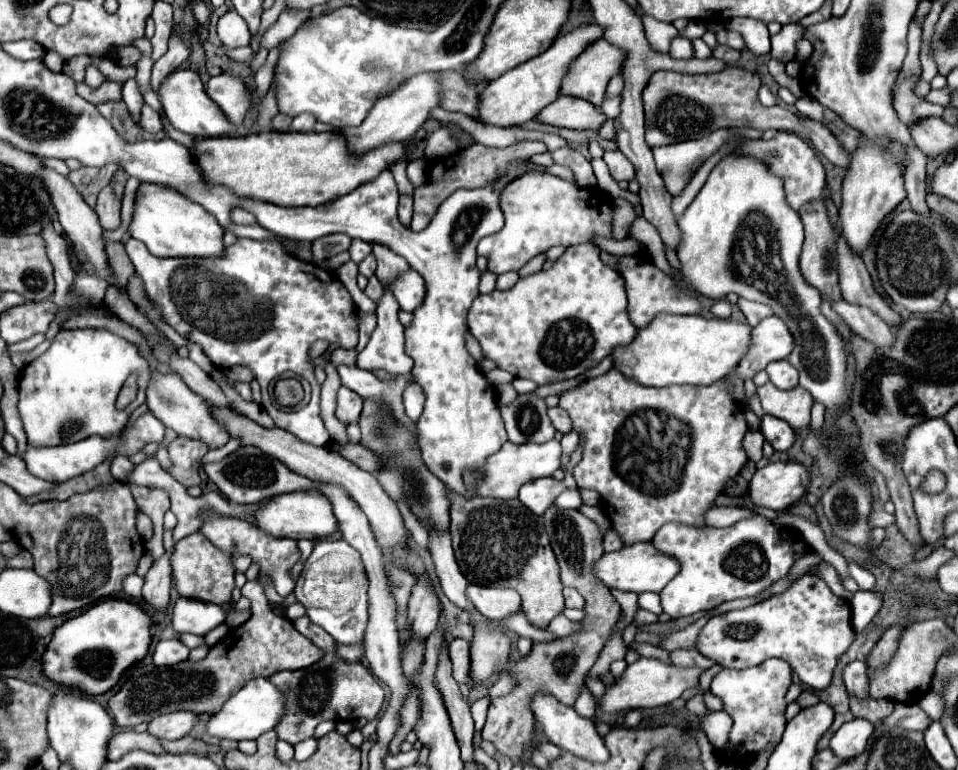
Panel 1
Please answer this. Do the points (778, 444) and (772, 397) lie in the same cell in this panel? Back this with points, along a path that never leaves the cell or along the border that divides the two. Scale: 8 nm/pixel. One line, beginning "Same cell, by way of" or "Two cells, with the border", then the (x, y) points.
Two cells, with the border (766, 415), (784, 420), (789, 426), (793, 427), (793, 430), (797, 431)

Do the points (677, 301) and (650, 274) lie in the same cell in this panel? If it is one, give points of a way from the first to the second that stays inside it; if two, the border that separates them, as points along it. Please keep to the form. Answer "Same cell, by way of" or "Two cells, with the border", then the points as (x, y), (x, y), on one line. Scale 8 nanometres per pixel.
Same cell, by way of (666, 298), (644, 289)

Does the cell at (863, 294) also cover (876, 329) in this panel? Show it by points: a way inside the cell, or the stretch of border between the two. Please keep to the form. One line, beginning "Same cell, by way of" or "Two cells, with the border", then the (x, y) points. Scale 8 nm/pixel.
Two cells, with the border (842, 299), (850, 303), (867, 306), (867, 308), (874, 310), (875, 314), (878, 314), (892, 327)

